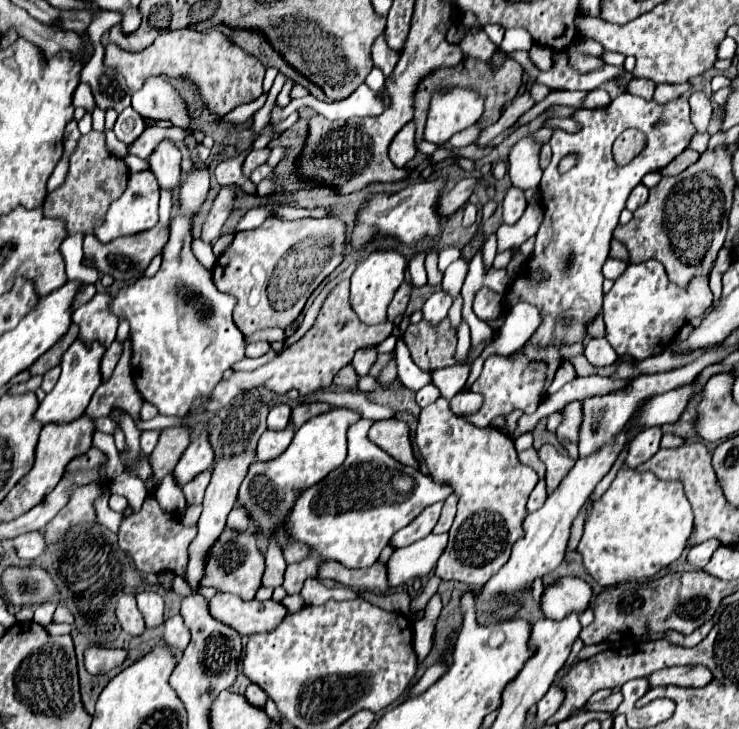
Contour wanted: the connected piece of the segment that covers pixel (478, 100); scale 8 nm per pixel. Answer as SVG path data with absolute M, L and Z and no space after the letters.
M451 88L443 94L433 94L429 108L429 124L425 140L433 144L447 142L455 132L475 124L483 114L483 96L467 88Z

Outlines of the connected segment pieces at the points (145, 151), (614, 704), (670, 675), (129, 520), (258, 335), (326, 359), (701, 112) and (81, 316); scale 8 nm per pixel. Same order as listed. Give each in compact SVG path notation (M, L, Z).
M146 118L145 129L140 137L131 145L127 146L129 154L134 154L141 159L148 159L152 154L157 143L160 142L159 139L159 129L160 128L170 128L172 124L165 120L155 120Z
M621 692L612 693L608 698L601 700L600 702L586 704L585 709L587 711L614 712L622 702L622 699L623 698Z
M697 664L697 666L685 666L685 668L663 668L663 670L657 670L653 672L647 680L649 680L649 688L655 688L655 686L665 686L665 684L675 684L675 686L693 686L693 688L699 688L699 686L705 686L711 682L711 672L709 668Z
M149 496L137 514L131 514L121 522L119 546L131 554L135 566L143 574L159 574L163 570L171 570L173 574L181 576L187 562L187 546L195 538L195 530L195 526L183 526L177 516L163 512L157 500Z
M275 328L275 330L263 330L263 332L255 332L253 336L246 337L246 342L256 342L259 340L269 340L269 342L285 342L287 340L287 334L285 330L281 328Z
M349 280L341 282L325 300L315 324L311 326L311 330L297 340L291 348L287 348L285 352L281 352L273 362L253 370L253 372L233 372L233 376L229 380L221 380L221 384L217 384L217 388L213 390L211 398L213 402L207 406L207 410L219 410L223 406L227 406L231 402L231 398L241 396L253 388L267 388L275 394L285 394L287 390L295 388L301 396L309 396L315 394L319 390L327 390L333 386L333 378L335 374L345 366L351 364L353 360L353 350L351 348L361 348L367 344L379 344L381 340L385 340L391 334L393 328L393 320L401 314L405 314L407 310L407 302L409 302L409 284L403 284L399 288L399 292L395 294L393 302L389 304L389 314L387 314L387 322L385 324L377 324L377 326L367 326L359 320L359 316L353 312L351 304L349 304Z
M693 92L691 98L689 98L689 104L691 104L691 122L693 126L697 128L699 134L707 132L709 128L709 122L711 122L711 100L703 94L703 92Z
M97 294L85 306L73 312L73 322L79 324L79 338L85 342L101 342L105 348L115 340L119 318L107 310L111 294Z

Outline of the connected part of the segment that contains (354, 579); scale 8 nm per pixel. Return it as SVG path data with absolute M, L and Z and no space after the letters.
M329 560L329 564L321 564L321 572L317 574L321 580L333 578L353 590L369 590L369 592L387 592L389 580L387 580L387 566L383 562L375 562L369 568L345 568L343 564L337 564Z

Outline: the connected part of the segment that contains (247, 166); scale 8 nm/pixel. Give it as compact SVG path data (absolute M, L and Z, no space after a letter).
M267 146L267 148L263 148L263 150L251 150L251 152L247 154L245 162L243 162L243 174L249 178L249 176L251 176L251 172L253 172L255 168L259 168L261 164L265 164L265 162L267 162L269 152L271 152L271 148L269 148L269 146Z

